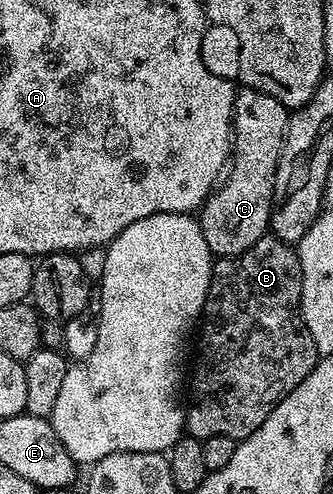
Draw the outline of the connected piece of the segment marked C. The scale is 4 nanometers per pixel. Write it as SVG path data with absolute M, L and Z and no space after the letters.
M241 86L238 89L233 105L231 161L228 163L223 181L214 189L199 211L203 240L207 240L207 248L217 258L237 258L243 252L247 252L251 244L266 237L269 230L269 217L273 211L275 172L285 143L285 129L289 123L289 116L290 111L279 100L275 100L275 96L267 96L267 92L259 92L250 86Z

